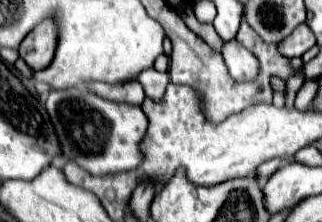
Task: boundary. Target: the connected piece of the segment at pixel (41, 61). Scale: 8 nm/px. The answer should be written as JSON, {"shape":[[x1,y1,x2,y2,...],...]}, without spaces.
{"shape":[[44,20,22,40,18,52,34,72,44,70,46,66,50,66,54,58,56,38,58,38,58,32,56,32,54,20]]}

